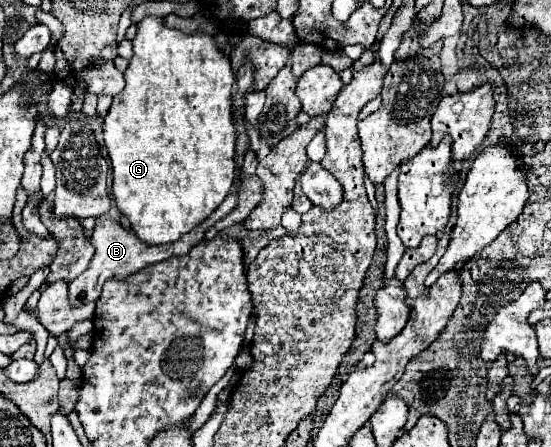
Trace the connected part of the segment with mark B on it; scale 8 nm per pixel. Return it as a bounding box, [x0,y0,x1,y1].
[69,177,241,307]

